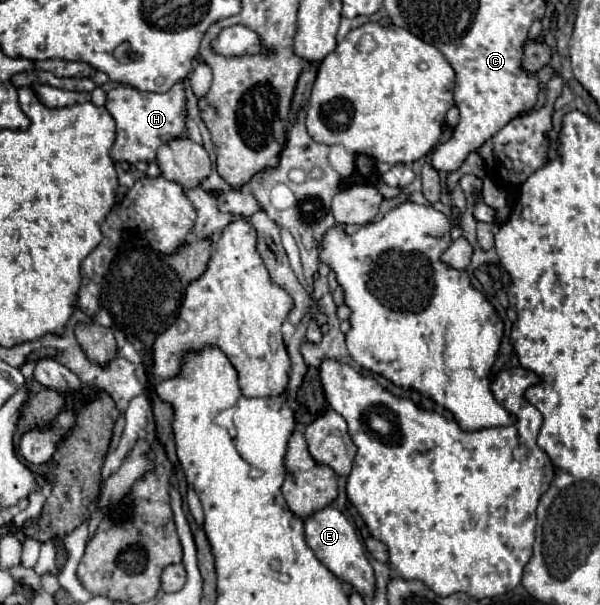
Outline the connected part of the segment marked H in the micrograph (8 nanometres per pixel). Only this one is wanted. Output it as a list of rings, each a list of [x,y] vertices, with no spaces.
[[[177,82],[169,92],[155,94],[155,92],[141,92],[131,86],[117,86],[107,92],[105,108],[113,116],[117,124],[117,138],[111,148],[111,158],[115,162],[129,162],[137,164],[141,160],[155,162],[157,148],[183,136],[185,130],[185,116],[187,116],[187,96],[183,82]]]

